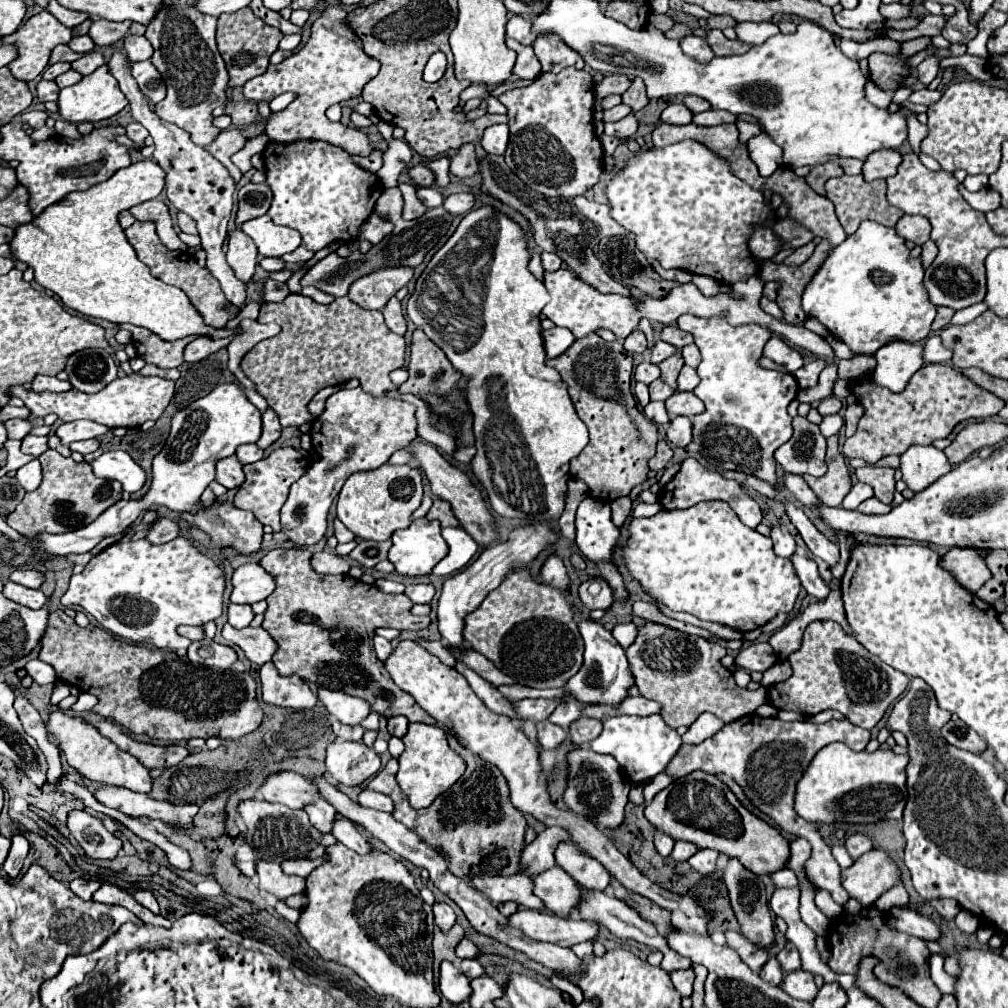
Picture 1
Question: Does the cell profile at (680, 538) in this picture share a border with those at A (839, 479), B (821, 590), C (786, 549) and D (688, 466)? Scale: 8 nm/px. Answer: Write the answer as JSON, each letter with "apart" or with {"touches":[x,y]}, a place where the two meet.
{"A":"apart","B":{"touches":[796,573]},"C":{"touches":[774,551]},"D":{"touches":[711,500]}}

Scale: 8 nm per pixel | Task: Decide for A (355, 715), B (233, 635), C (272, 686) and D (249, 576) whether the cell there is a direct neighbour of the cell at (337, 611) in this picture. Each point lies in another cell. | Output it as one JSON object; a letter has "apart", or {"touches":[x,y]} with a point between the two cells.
{"A":{"touches":[346,694]},"B":{"touches":[273,639]},"C":{"touches":[293,674]},"D":{"touches":[268,574]}}

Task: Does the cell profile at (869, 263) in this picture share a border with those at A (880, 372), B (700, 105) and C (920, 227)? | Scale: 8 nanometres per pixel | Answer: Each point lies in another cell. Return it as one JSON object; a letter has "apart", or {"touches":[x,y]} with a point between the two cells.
{"A":{"touches":[904,340]},"B":"apart","C":{"touches":[899,234]}}

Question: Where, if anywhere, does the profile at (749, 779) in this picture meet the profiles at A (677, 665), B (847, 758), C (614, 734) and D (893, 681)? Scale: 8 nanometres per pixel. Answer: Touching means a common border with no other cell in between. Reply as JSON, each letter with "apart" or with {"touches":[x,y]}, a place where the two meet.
{"A":{"touches":[739,718]},"B":{"touches":[806,769]},"C":{"touches":[672,757]},"D":{"touches":[857,724]}}

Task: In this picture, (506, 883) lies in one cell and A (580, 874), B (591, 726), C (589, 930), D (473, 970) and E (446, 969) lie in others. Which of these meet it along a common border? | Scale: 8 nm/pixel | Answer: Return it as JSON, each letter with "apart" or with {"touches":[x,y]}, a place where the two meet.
{"A":"apart","B":"apart","C":{"touches":[532,909]},"D":"apart","E":"apart"}

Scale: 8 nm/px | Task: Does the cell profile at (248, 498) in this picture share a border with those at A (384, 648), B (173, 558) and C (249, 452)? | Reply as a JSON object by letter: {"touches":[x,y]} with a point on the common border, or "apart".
{"A":"apart","B":"apart","C":{"touches":[253,462]}}

